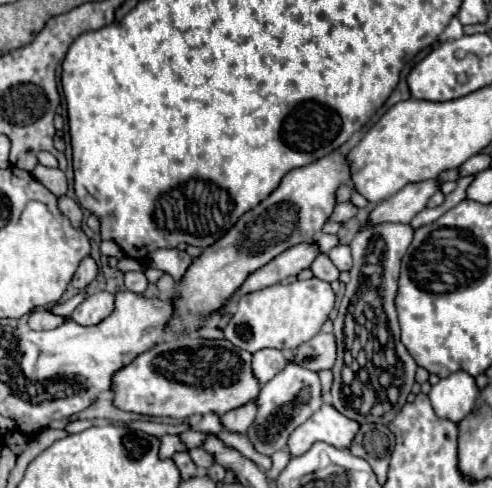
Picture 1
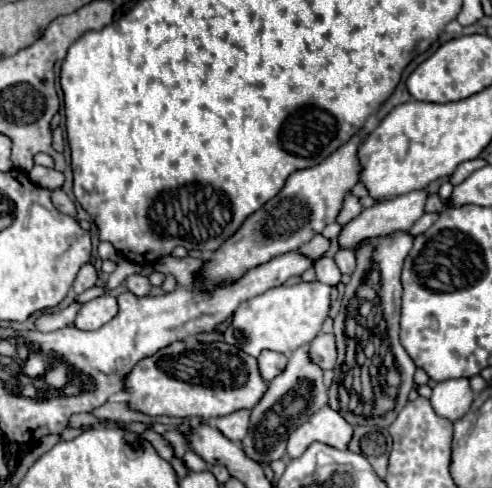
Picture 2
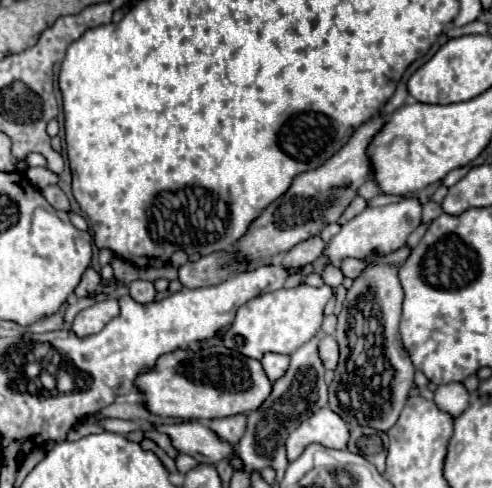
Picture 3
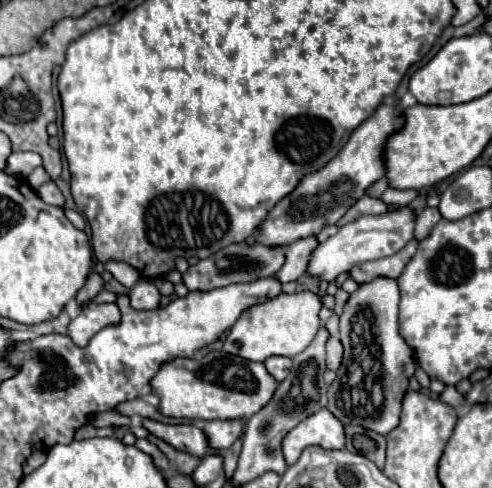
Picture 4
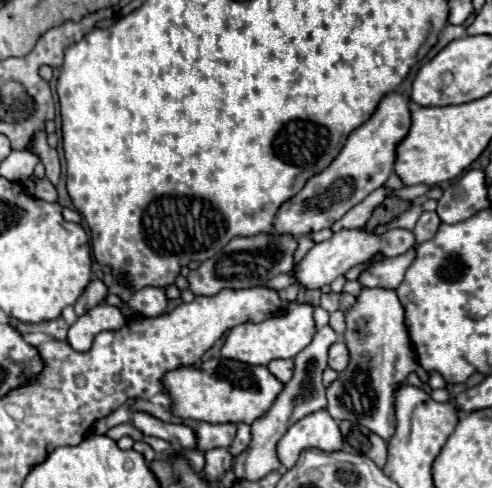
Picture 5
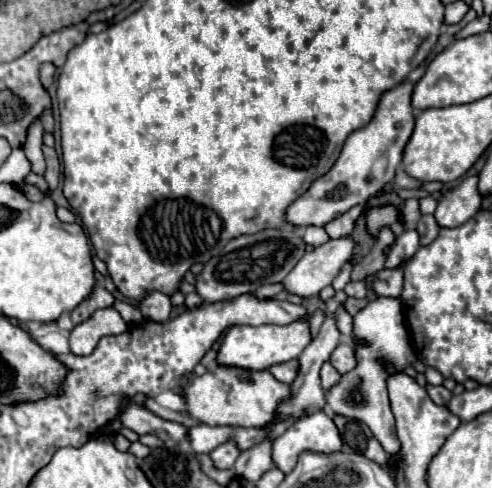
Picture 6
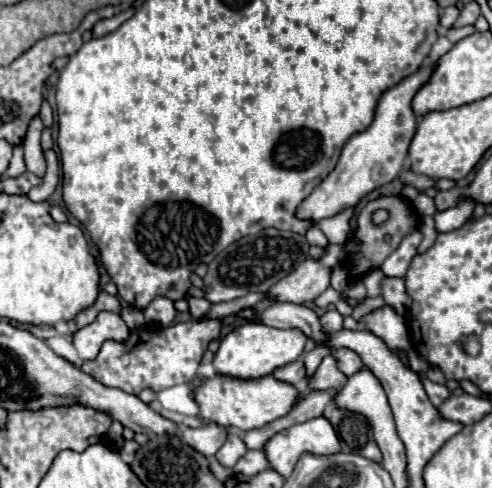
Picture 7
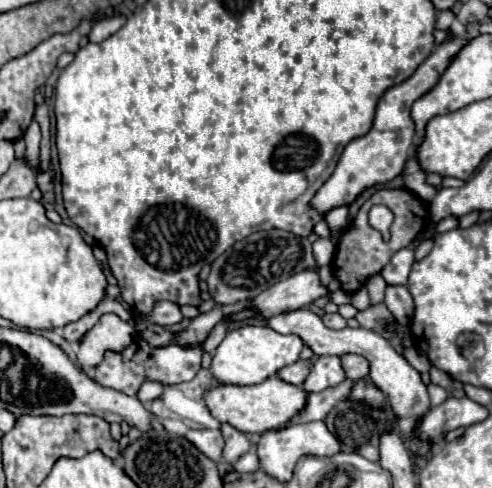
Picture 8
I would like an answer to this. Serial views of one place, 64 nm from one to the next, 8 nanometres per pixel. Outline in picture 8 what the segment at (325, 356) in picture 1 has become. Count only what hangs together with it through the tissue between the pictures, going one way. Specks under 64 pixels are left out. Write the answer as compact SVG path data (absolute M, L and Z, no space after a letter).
M344 354L342 356L342 368L350 380L368 378L368 360L358 354Z

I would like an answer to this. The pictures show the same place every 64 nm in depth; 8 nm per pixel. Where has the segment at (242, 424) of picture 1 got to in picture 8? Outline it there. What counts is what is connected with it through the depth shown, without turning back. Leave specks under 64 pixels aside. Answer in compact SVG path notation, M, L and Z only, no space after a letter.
M200 428L200 430L188 430L184 434L186 440L190 440L202 454L206 454L210 460L218 462L222 460L222 448L224 448L224 438L220 428L210 430L210 428Z

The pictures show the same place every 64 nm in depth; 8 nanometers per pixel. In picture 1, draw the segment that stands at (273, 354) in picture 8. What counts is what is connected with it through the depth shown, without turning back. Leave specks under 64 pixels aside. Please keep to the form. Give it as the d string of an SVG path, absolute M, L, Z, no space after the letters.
M320 278L296 280L290 284L274 284L250 294L240 296L238 310L230 318L228 326L224 328L226 340L234 346L256 352L262 348L276 348L276 350L294 350L302 342L310 340L314 334L320 332L320 326L328 320L328 314L334 308L336 294L332 286Z

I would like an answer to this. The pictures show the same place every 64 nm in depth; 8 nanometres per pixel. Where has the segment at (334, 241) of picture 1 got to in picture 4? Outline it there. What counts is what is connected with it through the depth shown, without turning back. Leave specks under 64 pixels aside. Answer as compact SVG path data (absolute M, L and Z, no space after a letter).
M314 236L310 238L302 238L302 240L296 240L294 244L290 244L284 252L284 266L280 268L278 272L278 280L280 282L292 282L292 280L298 280L306 268L308 268L308 256L312 254L312 248L316 248L316 244L320 244Z

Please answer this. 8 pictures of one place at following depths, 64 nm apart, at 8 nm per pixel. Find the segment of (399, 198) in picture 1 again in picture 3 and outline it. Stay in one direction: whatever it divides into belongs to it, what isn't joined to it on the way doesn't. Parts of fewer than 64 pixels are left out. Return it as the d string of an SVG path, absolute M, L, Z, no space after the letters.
M408 196L402 202L392 202L380 208L366 208L362 214L358 214L356 218L352 218L350 222L346 222L342 226L342 230L328 242L324 254L328 256L328 262L334 266L340 266L342 258L352 256L352 258L368 258L372 252L392 252L396 248L400 248L408 234L422 222L422 204L416 196Z

